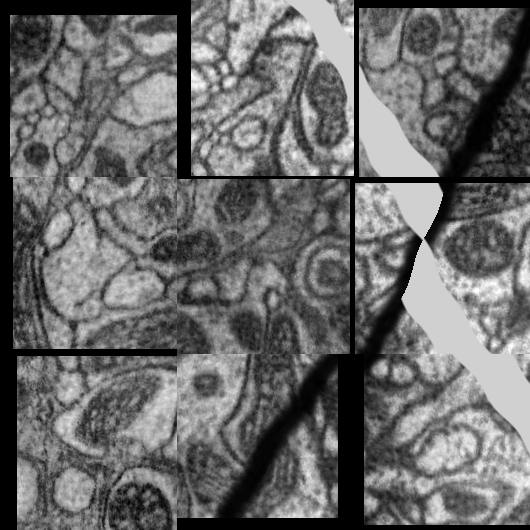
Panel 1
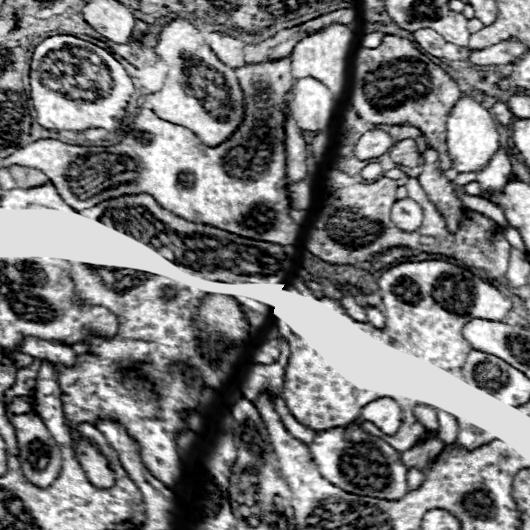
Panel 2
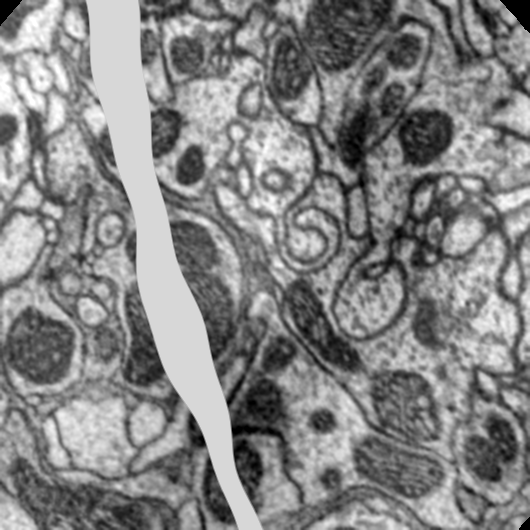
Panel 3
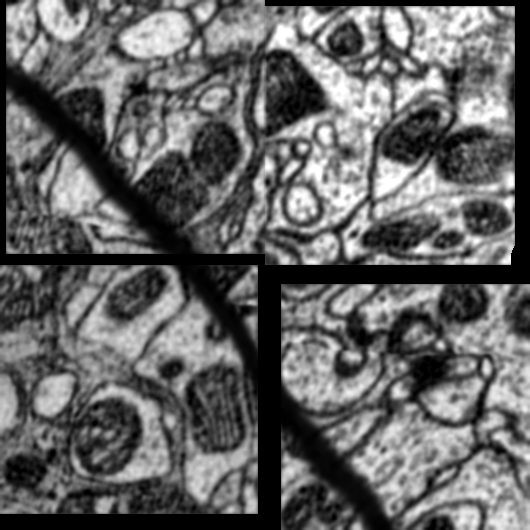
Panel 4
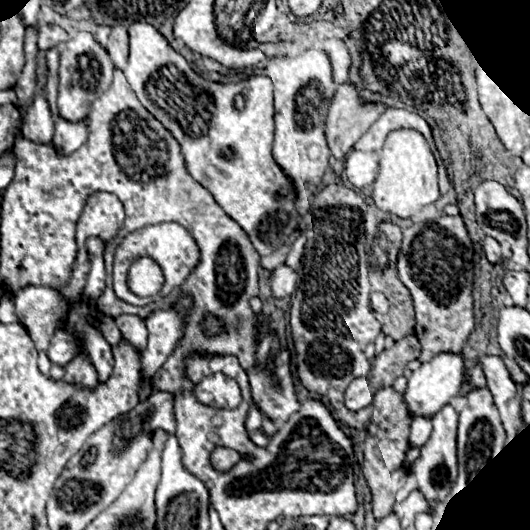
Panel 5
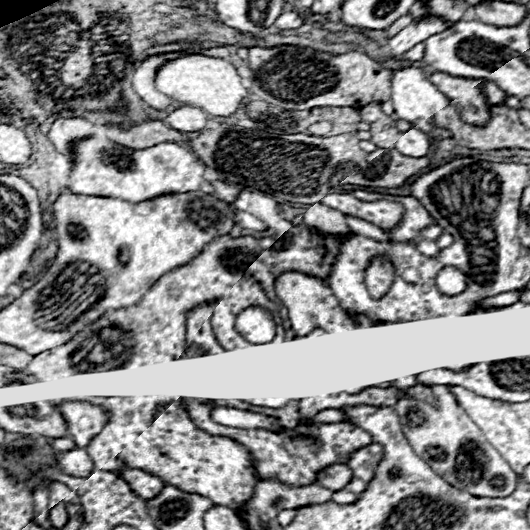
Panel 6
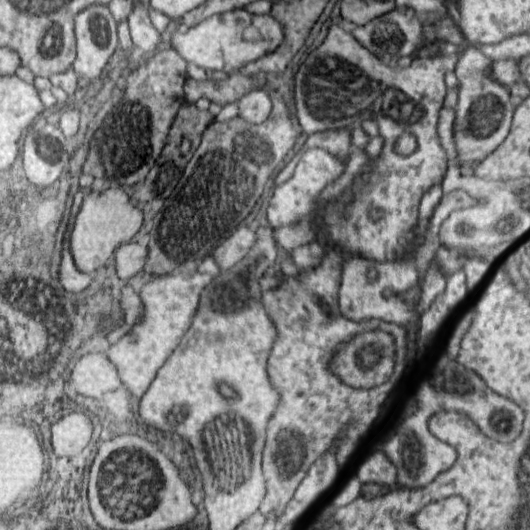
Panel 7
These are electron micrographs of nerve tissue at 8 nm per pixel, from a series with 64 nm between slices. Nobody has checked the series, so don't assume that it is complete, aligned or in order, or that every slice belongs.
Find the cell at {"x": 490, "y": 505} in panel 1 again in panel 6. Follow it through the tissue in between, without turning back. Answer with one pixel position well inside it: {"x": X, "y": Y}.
{"x": 176, "y": 514}

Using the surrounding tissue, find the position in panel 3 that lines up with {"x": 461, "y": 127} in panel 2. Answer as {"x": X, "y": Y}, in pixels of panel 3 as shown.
{"x": 16, "y": 271}

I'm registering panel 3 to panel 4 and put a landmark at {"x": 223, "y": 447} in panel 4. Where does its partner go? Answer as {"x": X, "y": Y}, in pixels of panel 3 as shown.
{"x": 432, "y": 480}

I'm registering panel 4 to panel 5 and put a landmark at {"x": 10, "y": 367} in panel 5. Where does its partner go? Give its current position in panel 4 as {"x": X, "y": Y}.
{"x": 517, "y": 379}

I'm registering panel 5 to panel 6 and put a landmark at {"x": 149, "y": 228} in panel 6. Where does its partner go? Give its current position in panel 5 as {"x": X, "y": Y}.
{"x": 249, "y": 176}

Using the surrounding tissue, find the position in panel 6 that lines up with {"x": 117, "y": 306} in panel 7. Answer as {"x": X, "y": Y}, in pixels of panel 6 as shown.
{"x": 143, "y": 131}

